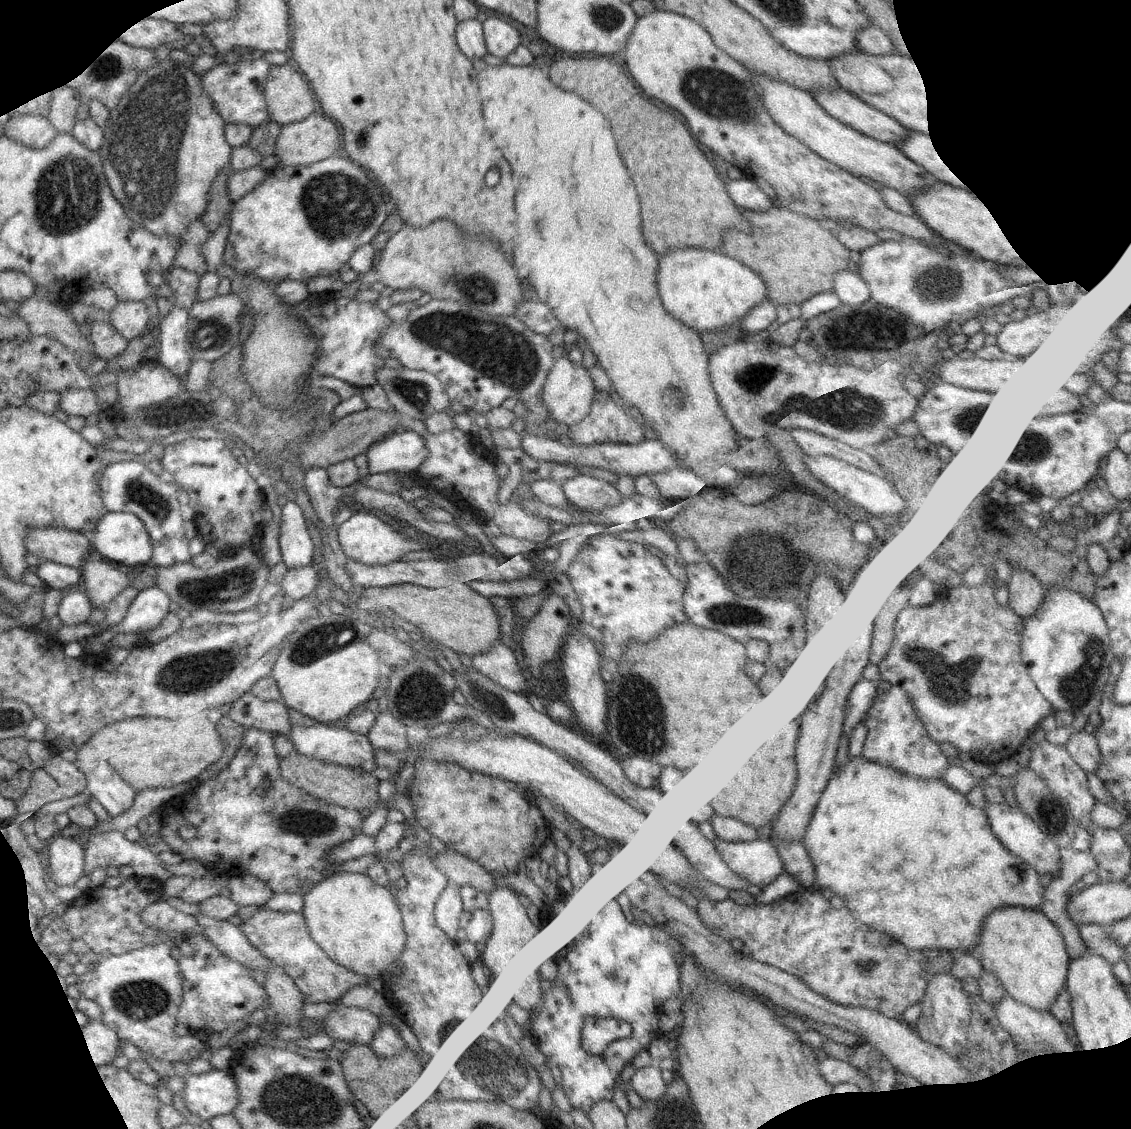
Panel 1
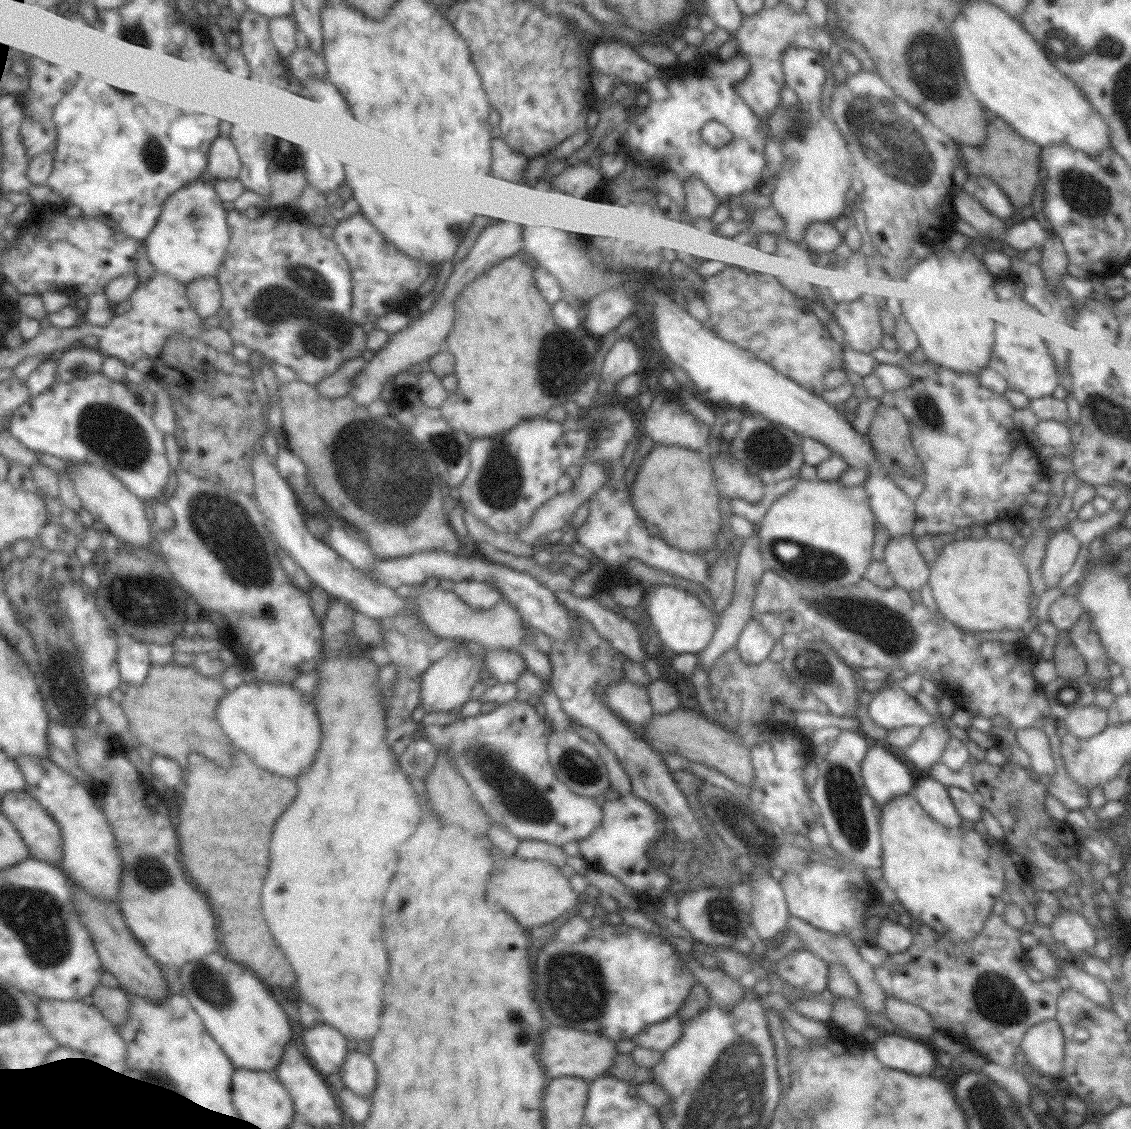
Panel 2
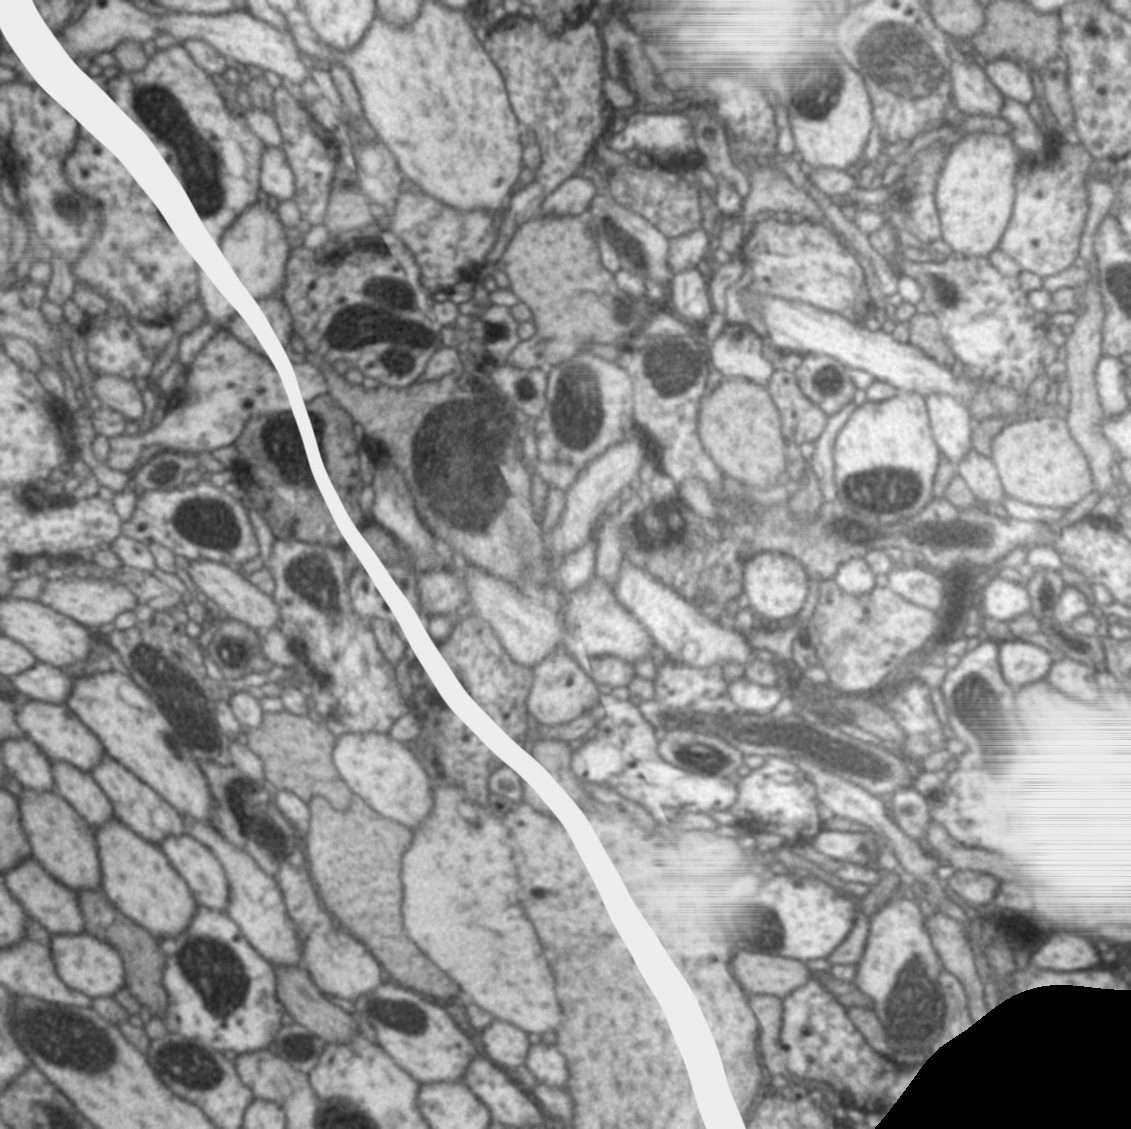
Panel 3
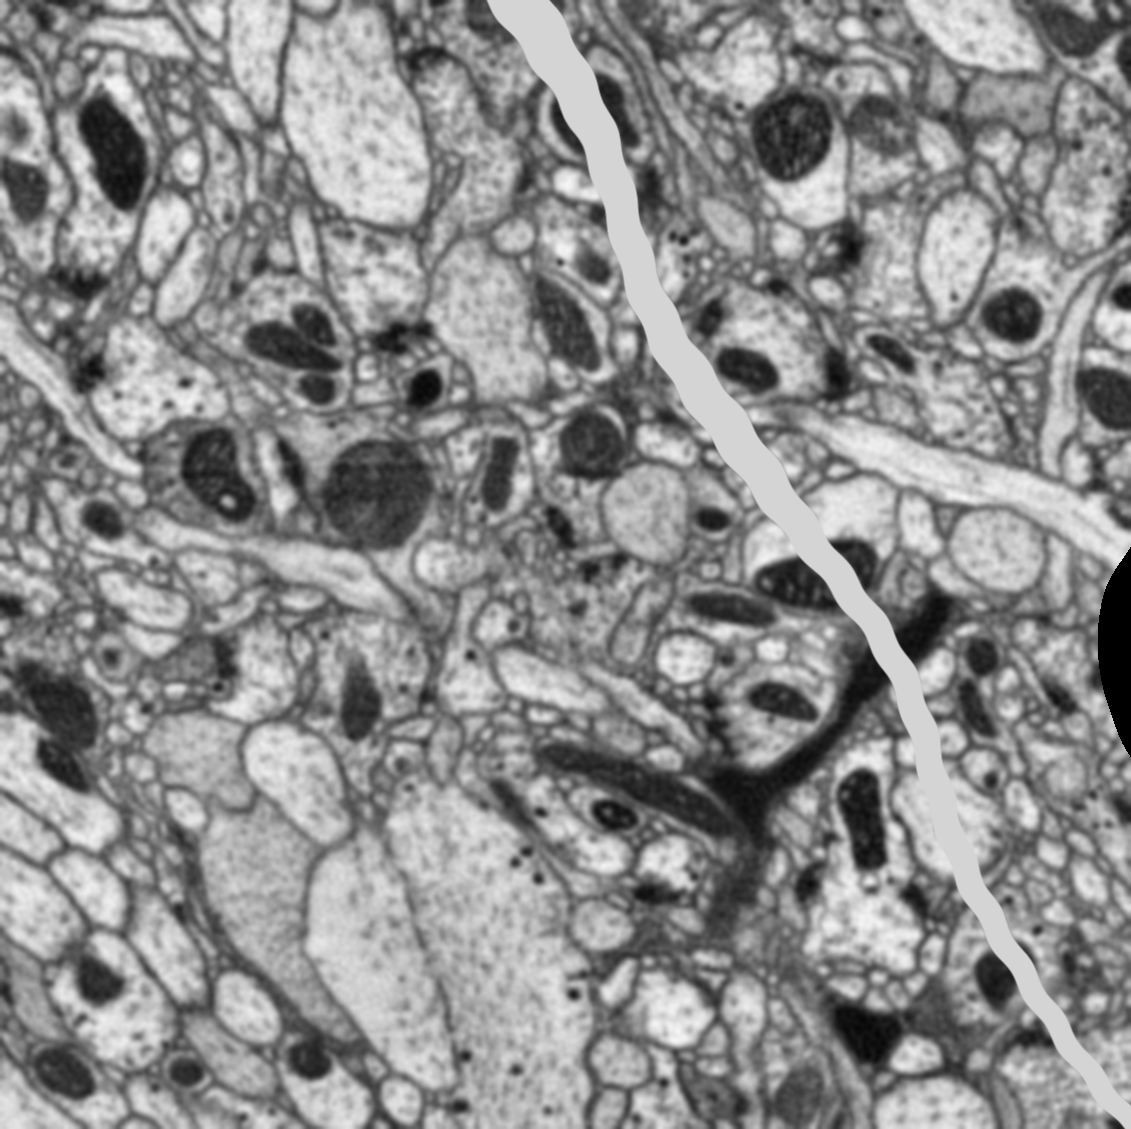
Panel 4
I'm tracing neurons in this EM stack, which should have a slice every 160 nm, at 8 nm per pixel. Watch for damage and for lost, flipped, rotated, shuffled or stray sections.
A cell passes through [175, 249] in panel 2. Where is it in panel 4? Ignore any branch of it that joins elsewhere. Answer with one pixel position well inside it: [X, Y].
[167, 218]

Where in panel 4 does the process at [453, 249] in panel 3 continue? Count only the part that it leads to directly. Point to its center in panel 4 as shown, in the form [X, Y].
[375, 277]

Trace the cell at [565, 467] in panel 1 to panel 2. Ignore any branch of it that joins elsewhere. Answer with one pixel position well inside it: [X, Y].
[620, 634]

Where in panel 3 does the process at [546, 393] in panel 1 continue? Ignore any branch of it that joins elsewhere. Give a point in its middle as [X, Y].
[560, 695]

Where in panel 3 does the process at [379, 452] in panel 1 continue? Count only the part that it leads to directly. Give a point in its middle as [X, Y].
[761, 701]

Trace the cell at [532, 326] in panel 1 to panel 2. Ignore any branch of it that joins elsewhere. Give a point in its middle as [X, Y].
[418, 758]

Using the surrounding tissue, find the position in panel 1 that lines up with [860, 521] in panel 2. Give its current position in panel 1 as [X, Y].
[313, 704]

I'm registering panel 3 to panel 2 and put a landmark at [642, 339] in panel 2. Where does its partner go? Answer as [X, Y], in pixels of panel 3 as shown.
[702, 293]

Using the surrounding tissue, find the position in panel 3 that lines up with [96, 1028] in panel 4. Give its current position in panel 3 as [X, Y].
[226, 1023]

